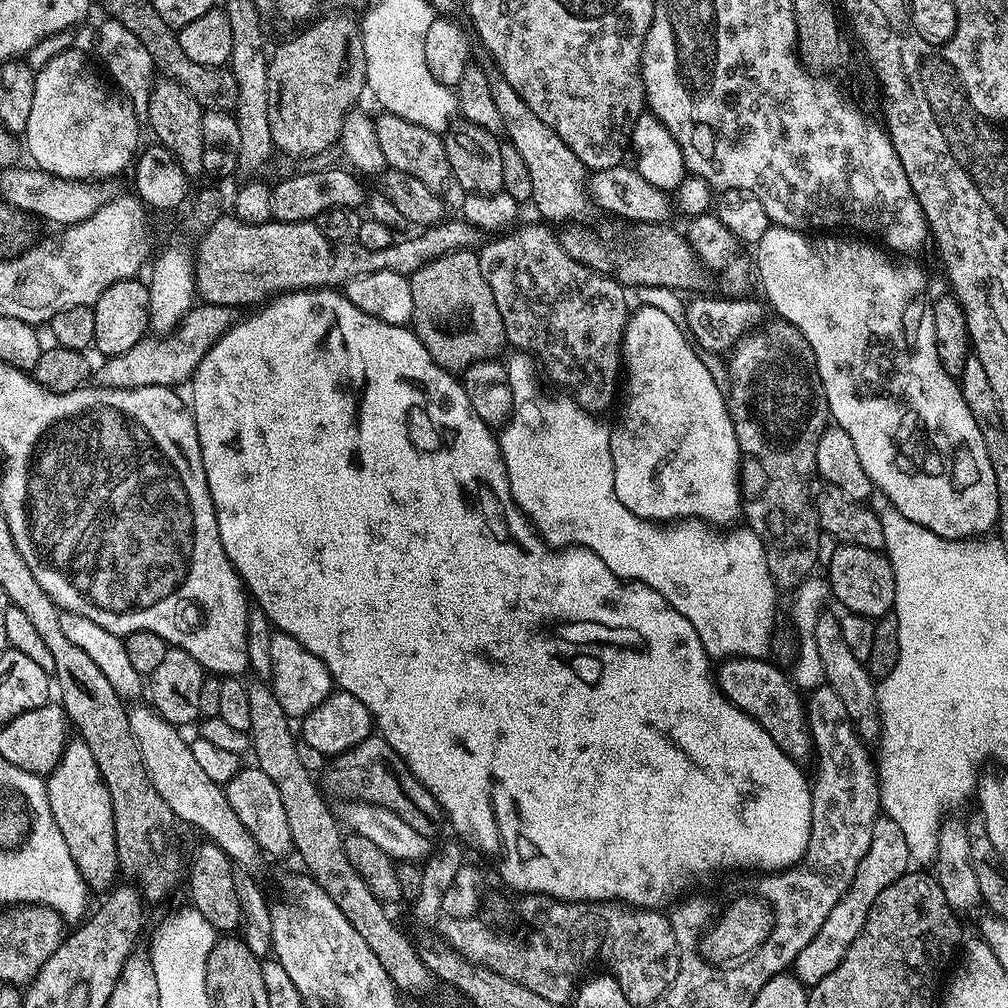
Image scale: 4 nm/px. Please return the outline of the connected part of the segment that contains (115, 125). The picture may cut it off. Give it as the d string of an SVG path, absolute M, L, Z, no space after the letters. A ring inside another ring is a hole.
M77 48L58 53L35 73L34 102L22 144L27 155L32 155L31 163L43 172L67 180L114 178L133 163L141 147L138 117L127 99L88 65Z

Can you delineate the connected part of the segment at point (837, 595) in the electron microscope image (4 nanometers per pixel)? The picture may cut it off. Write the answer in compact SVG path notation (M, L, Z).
M844 542L833 550L832 556L827 557L826 563L828 563L826 579L831 599L837 600L844 610L869 618L877 618L893 611L896 602L894 570L883 551Z

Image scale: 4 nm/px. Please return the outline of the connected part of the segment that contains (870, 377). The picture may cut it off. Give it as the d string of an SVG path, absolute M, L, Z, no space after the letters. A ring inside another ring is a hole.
M769 226L766 230L766 234L762 234L762 238L758 238L758 242L754 245L754 252L756 252L756 268L754 264L754 272L760 275L760 284L764 287L763 299L770 305L779 319L790 322L796 329L804 335L806 342L810 342L810 346L814 350L814 358L816 359L816 365L818 366L818 374L820 375L820 381L824 387L824 393L826 394L826 402L828 403L829 417L834 421L835 427L846 430L846 434L850 434L851 440L854 442L854 446L858 449L858 459L862 462L862 467L866 469L866 474L870 474L870 482L873 489L877 493L880 492L885 496L887 503L893 508L897 508L902 515L906 518L910 518L910 522L918 522L918 526L922 526L926 530L930 530L934 534L939 536L947 536L949 538L970 538L979 534L984 534L988 527L993 527L996 524L998 518L998 482L994 482L994 470L990 467L990 454L986 454L986 442L982 442L982 430L978 430L978 422L974 422L974 414L970 414L970 406L966 406L966 398L962 398L962 390L958 383L957 377L951 376L950 373L942 366L942 362L938 358L938 346L936 345L936 339L934 338L934 314L932 313L932 300L930 296L927 296L928 292L928 280L924 277L924 272L916 264L899 264L896 259L893 258L883 247L877 246L875 243L869 242L864 238L852 238L856 240L843 240L840 236L832 236L840 234L805 234L803 231L794 228L781 228L779 226Z

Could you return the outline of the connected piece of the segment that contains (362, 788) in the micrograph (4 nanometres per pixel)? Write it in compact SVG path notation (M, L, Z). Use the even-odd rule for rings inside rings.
M379 734L368 736L354 747L339 752L327 764L322 788L333 801L348 800L347 802L389 808L398 814L398 818L402 818L402 822L407 822L414 830L418 830L418 834L429 838L436 838L439 834L440 823L443 825L446 820L440 811L439 802L434 794L430 794L430 790L426 790L426 786L422 786L422 782L418 782L418 778L414 778L406 762L402 762L402 758L396 755Z

